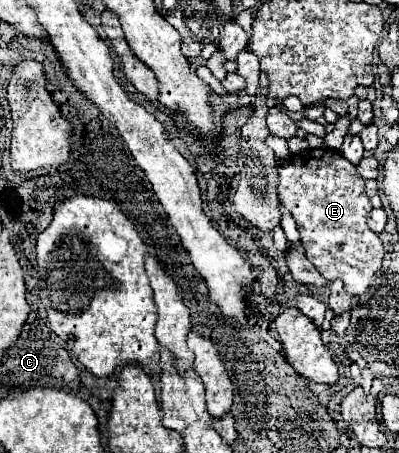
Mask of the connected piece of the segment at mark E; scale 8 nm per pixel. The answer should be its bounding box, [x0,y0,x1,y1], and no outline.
[278,149,380,295]

